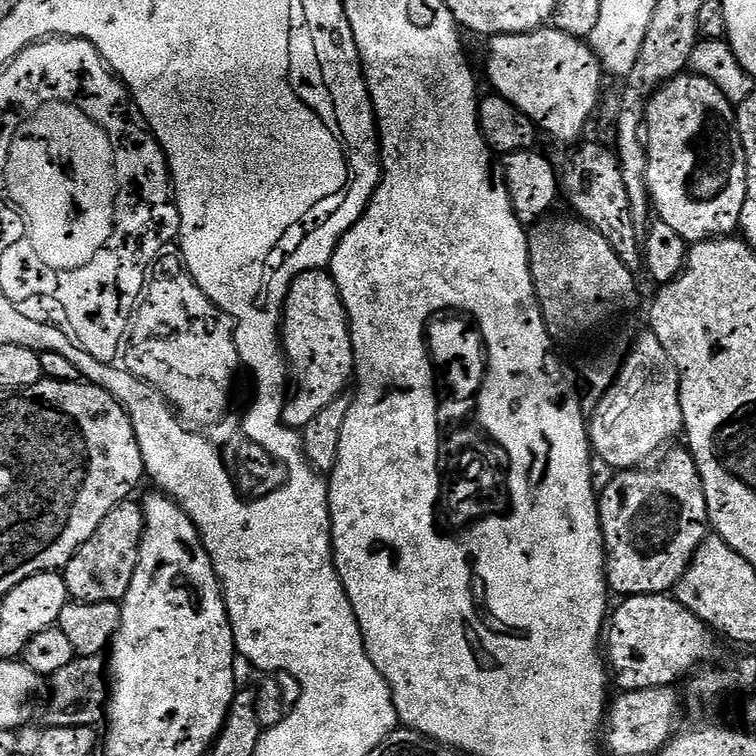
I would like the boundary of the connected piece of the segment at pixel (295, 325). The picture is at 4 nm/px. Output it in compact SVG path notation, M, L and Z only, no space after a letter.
M317 270L315 272L303 272L294 278L294 282L290 286L287 298L284 299L284 310L282 313L282 347L284 349L284 359L288 362L288 371L290 373L291 383L294 385L289 387L286 392L286 399L284 401L284 423L289 428L302 430L310 422L314 422L314 418L318 418L318 414L322 414L322 410L326 410L326 406L330 406L330 402L334 402L334 398L345 395L344 388L353 383L354 373L356 371L356 363L354 362L354 350L352 349L352 335L348 329L348 311L344 309L344 303L340 297L338 286L334 282L331 271Z

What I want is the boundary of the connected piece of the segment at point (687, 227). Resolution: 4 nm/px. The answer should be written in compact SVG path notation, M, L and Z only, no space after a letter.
M675 76L652 93L644 112L644 128L648 150L648 193L652 195L652 207L658 219L678 230L678 234L689 242L731 237L739 229L742 206L746 202L748 167L736 129L736 108L726 94L722 94L714 82L701 76Z

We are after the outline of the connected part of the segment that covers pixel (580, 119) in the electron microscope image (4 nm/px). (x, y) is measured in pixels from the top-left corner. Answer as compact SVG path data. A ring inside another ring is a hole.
M545 26L535 32L516 32L512 36L494 36L488 44L488 80L492 83L491 91L506 98L522 114L535 122L541 133L549 132L556 140L576 140L584 132L596 103L600 100L600 60L593 54L591 47L584 40L574 38L557 28Z

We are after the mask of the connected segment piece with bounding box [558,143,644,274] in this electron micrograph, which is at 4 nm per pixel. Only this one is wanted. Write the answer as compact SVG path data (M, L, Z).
M581 143L579 146L581 148L576 148L568 157L564 160L564 168L559 169L558 175L560 177L560 187L562 189L563 199L568 199L572 203L571 211L575 213L579 219L587 220L588 225L590 225L594 230L598 230L602 234L602 238L606 238L606 242L610 242L610 247L613 248L614 254L618 254L618 258L622 258L622 262L626 265L632 273L636 274L644 268L644 250L642 247L642 236L638 229L634 226L634 218L630 214L630 197L626 194L626 182L622 182L622 166L620 165L620 160L616 157L615 151L611 147L608 148L604 144L584 144Z

